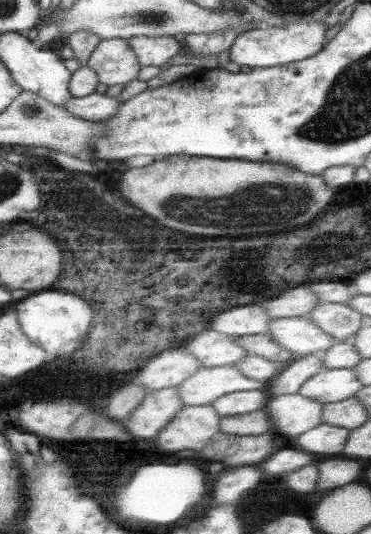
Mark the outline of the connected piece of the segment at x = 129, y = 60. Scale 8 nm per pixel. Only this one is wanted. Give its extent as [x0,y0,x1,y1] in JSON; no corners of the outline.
[85,39,141,86]

